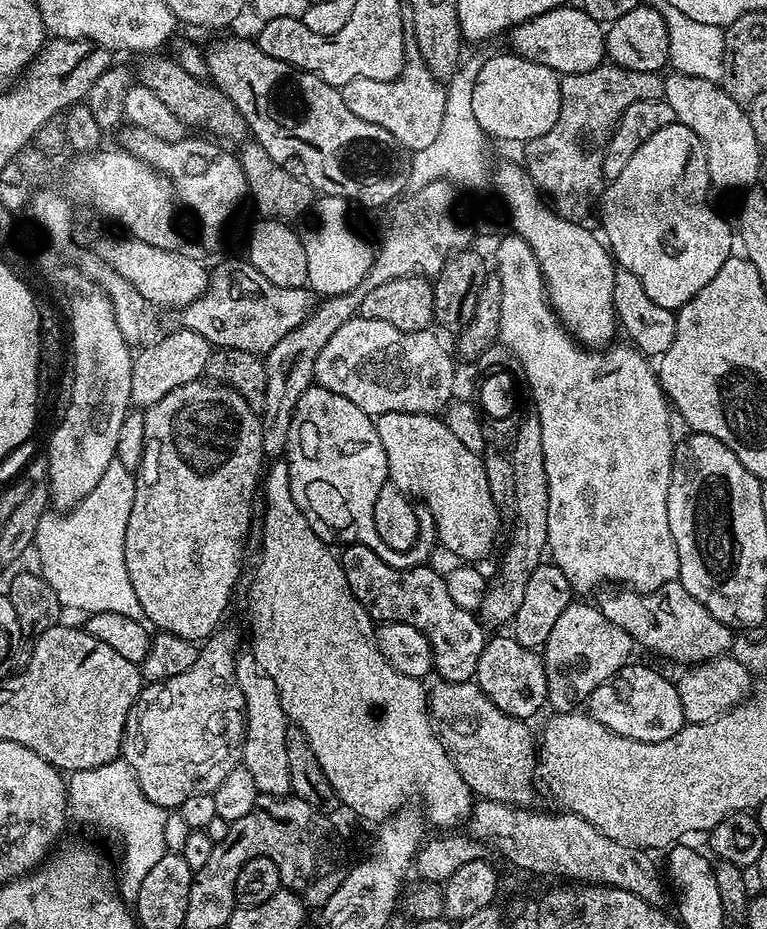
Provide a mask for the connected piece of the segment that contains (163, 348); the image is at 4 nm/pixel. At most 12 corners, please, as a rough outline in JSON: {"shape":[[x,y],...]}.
{"shape":[[183,326],[135,353],[130,401],[147,410],[204,376],[213,345]]}

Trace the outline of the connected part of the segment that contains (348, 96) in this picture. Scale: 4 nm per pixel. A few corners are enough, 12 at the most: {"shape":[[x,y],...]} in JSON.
{"shape":[[414,66],[339,89],[353,114],[413,154],[437,137],[446,98],[420,98]]}

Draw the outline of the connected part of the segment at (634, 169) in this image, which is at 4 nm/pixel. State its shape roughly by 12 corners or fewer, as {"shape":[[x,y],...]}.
{"shape":[[677,122],[599,197],[613,261],[679,310],[733,255]]}

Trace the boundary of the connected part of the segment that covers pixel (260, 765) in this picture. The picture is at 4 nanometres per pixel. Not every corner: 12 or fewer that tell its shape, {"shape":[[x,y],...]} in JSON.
{"shape":[[248,650],[236,657],[246,713],[243,767],[257,793],[289,795],[278,686]]}

